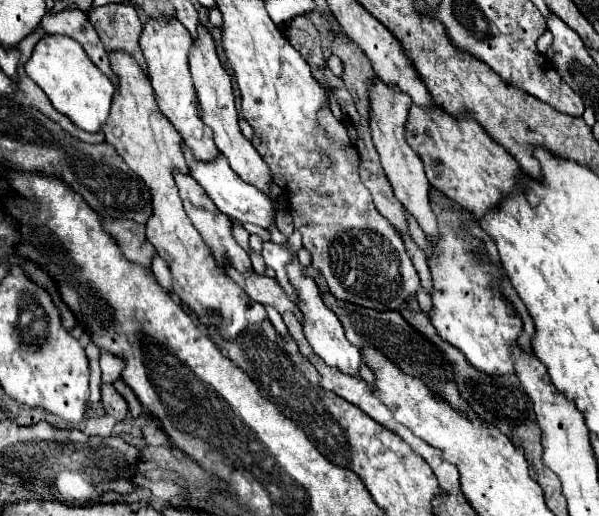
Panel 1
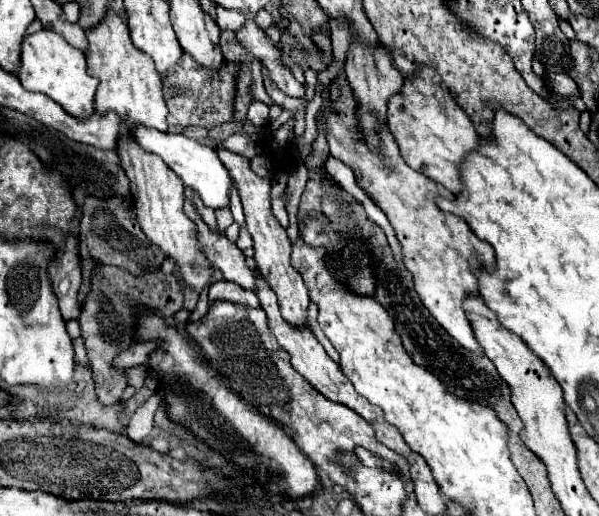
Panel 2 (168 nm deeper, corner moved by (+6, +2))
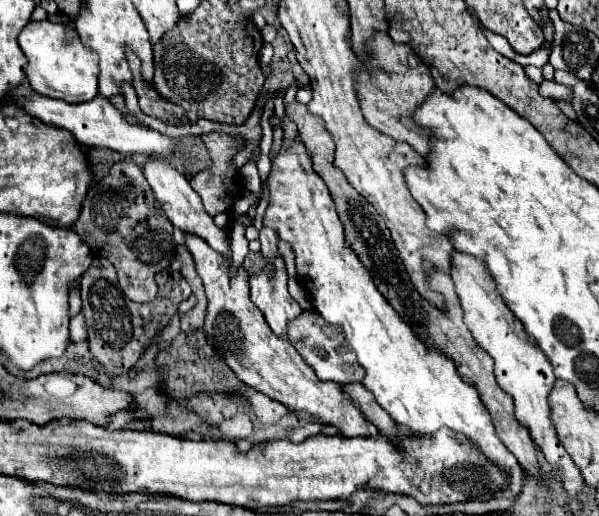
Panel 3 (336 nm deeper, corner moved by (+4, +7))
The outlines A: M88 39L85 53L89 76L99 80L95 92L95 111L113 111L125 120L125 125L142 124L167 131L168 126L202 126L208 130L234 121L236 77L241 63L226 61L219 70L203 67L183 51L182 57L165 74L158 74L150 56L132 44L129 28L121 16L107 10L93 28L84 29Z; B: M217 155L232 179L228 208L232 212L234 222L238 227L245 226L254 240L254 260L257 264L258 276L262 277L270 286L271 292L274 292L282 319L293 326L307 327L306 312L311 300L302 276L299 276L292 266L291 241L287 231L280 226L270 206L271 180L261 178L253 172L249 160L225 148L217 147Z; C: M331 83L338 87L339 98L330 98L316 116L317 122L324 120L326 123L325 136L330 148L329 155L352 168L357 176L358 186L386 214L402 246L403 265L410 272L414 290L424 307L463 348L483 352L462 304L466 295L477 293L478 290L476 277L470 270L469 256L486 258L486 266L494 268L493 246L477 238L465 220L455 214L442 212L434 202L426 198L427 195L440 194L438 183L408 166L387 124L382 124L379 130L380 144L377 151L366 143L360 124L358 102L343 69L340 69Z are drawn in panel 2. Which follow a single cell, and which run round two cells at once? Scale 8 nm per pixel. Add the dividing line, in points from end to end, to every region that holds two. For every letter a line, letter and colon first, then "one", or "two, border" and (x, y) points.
A: two, border (161, 75), (161, 93), (167, 108), (165, 120), (169, 124)
B: two, border (232, 181), (236, 184), (245, 226)
C: one

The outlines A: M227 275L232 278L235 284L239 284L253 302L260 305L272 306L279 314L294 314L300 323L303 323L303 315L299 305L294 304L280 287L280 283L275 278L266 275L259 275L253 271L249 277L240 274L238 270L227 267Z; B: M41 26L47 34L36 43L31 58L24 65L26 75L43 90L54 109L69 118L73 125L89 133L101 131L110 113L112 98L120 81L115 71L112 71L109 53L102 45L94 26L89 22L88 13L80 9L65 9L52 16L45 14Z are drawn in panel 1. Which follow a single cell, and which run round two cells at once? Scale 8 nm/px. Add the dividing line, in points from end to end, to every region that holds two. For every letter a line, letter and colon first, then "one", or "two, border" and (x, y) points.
A: one
B: two, border (47, 33), (67, 35), (73, 38), (83, 49), (87, 57), (116, 87)

